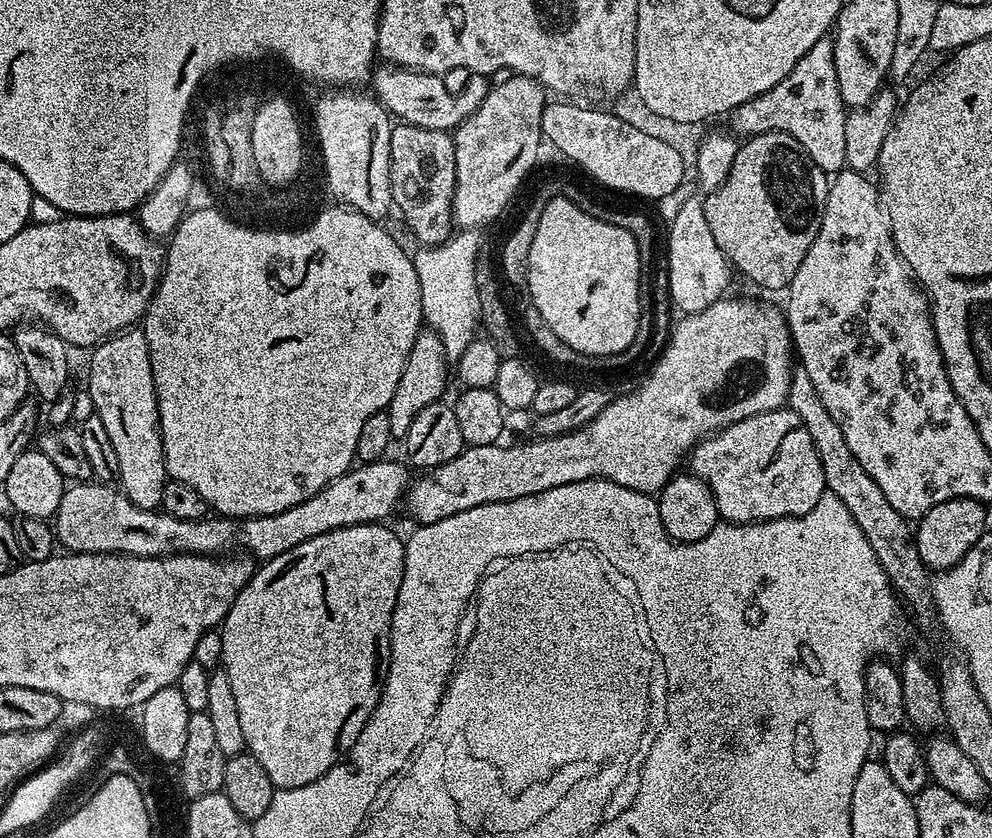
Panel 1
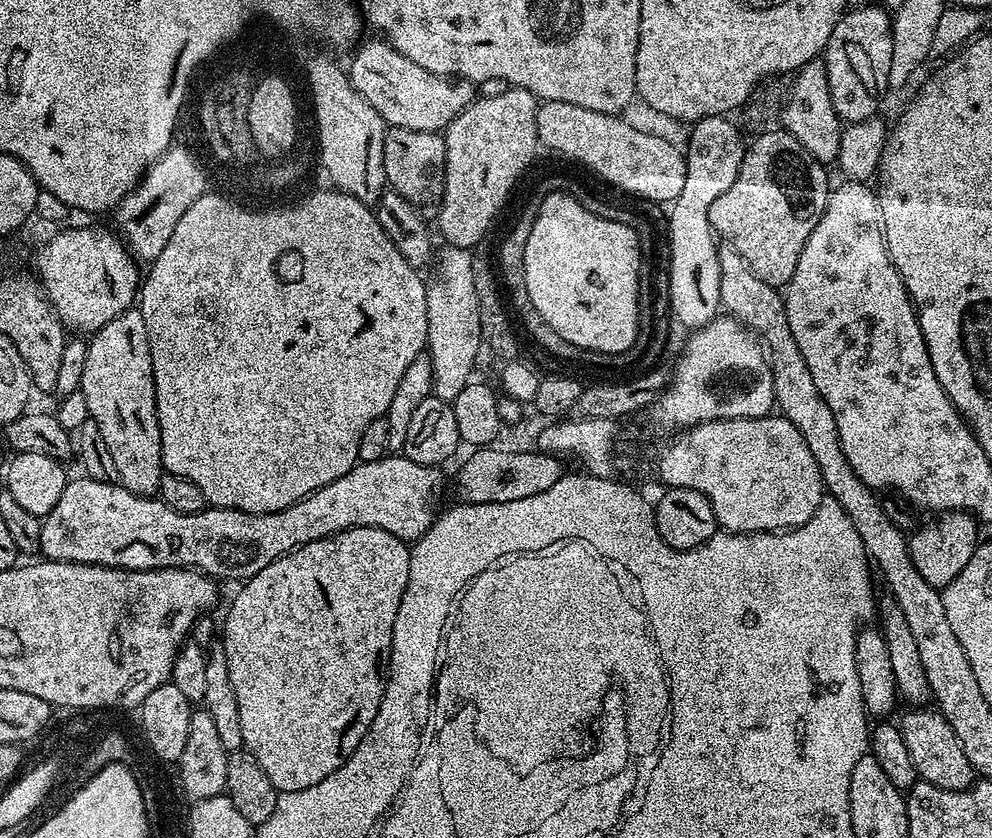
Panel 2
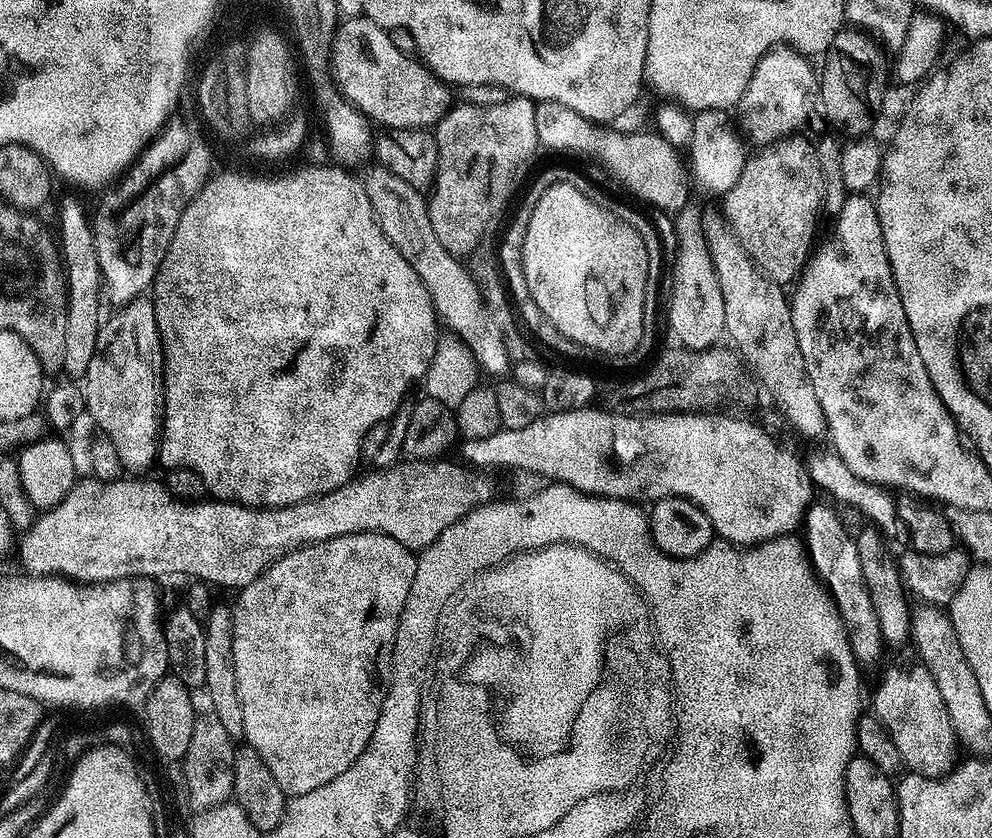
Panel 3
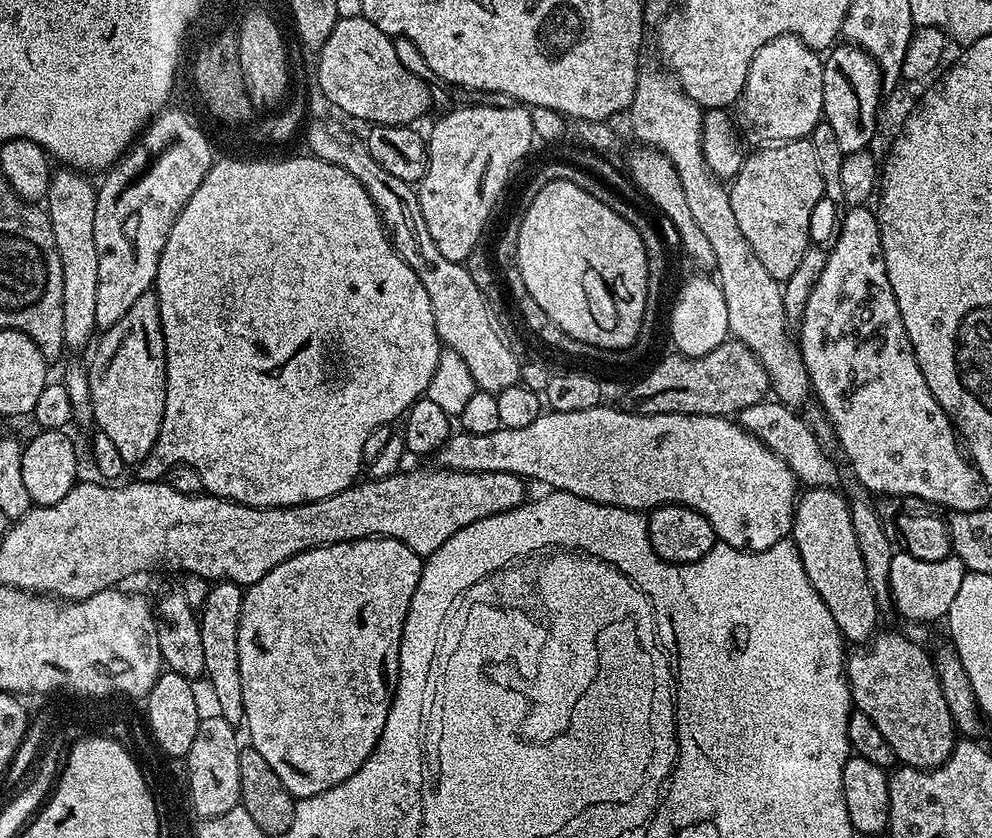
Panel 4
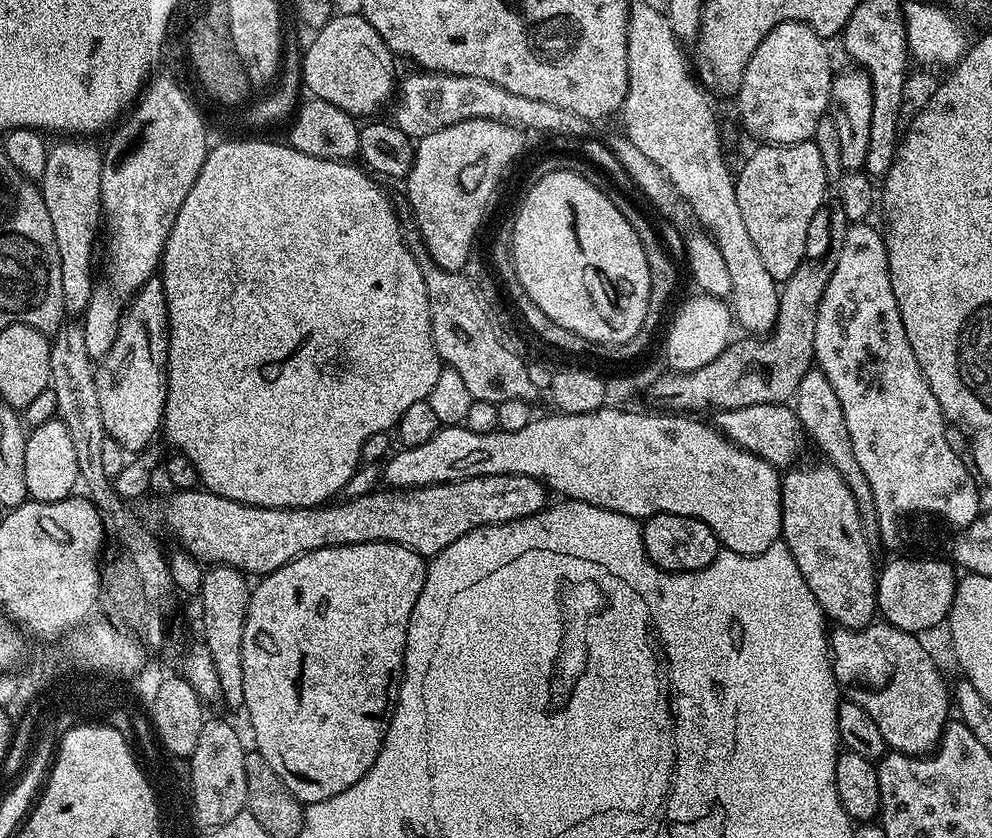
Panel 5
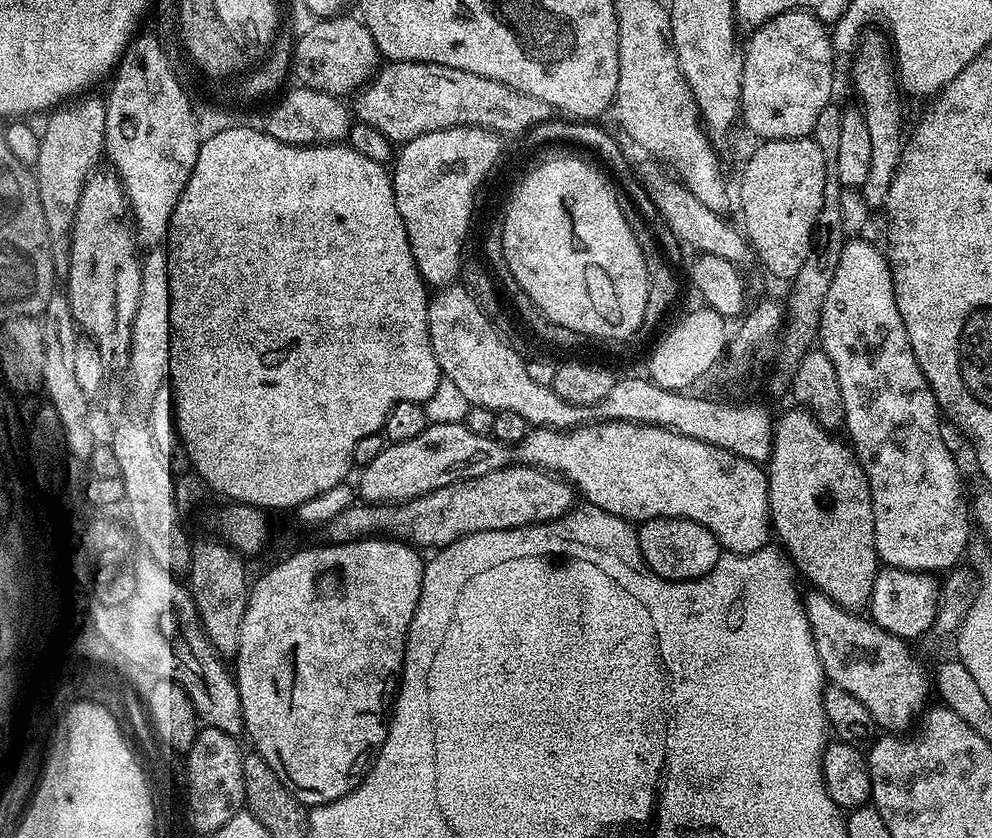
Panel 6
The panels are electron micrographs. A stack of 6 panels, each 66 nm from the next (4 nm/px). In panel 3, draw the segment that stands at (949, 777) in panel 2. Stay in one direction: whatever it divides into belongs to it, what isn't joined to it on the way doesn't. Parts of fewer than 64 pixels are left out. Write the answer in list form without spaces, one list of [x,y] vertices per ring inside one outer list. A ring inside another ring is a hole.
[[[923,666],[915,667],[909,672],[890,669],[876,690],[871,711],[882,722],[890,738],[894,738],[901,765],[908,772],[919,772],[921,776],[939,780],[941,776],[952,772],[958,764],[958,741],[954,726],[950,726],[950,714],[946,714],[942,694],[938,686],[934,686],[934,678],[930,678]]]

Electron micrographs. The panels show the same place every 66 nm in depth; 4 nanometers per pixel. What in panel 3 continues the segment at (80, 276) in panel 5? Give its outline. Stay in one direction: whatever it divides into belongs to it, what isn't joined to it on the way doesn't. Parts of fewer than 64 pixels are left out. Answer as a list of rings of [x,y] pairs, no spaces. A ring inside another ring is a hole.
[[[64,200],[60,204],[60,236],[58,252],[62,257],[62,272],[66,277],[68,313],[66,314],[66,351],[62,362],[63,375],[69,381],[83,381],[86,370],[90,370],[90,358],[98,346],[98,334],[102,323],[100,316],[100,288],[102,277],[98,254],[95,252],[95,236],[89,217],[84,217],[84,208],[76,200]]]

